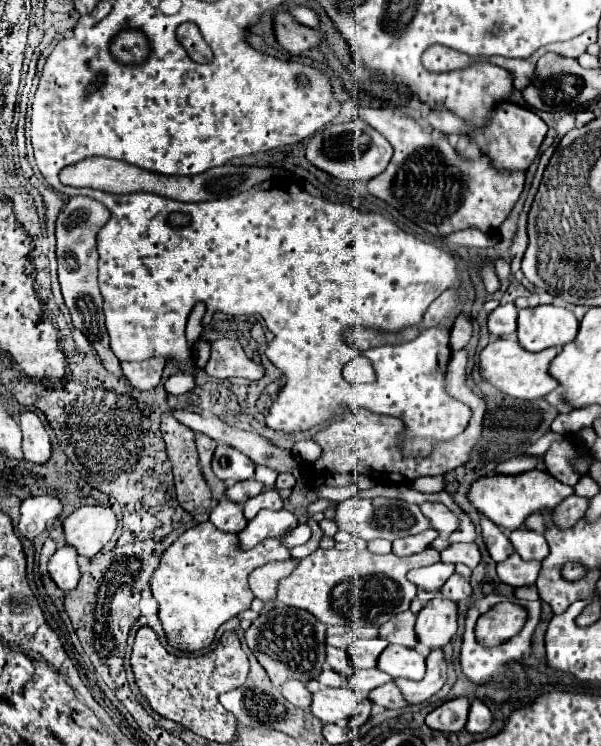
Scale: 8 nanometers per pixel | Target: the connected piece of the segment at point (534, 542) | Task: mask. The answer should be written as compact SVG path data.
M520 528L510 534L510 542L514 544L514 550L524 560L544 560L548 556L548 542L542 534Z

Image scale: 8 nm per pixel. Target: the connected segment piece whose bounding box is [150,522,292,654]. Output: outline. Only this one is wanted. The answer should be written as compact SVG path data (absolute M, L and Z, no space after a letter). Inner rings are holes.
M202 522L184 534L180 534L170 548L160 556L160 564L154 570L150 578L150 590L158 602L158 616L166 634L166 640L172 648L178 648L182 652L198 652L204 650L212 644L216 630L230 618L238 616L242 610L248 610L254 594L248 588L248 574L264 566L268 562L284 562L290 560L290 548L282 544L282 538L272 538L272 540L262 540L250 550L242 550L238 544L238 536L230 532L220 532L218 528L212 526L212 522Z

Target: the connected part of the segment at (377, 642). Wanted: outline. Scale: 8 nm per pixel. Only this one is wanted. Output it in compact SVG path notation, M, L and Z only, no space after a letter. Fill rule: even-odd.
M372 638L372 640L356 640L350 650L348 656L354 664L354 668L374 668L378 656L382 654L382 650L388 646L386 640L382 638Z

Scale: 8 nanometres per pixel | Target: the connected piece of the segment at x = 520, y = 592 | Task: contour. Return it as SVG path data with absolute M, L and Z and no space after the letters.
M536 585L515 588L514 596L516 598L524 598L524 600L527 601L539 600L539 594Z

